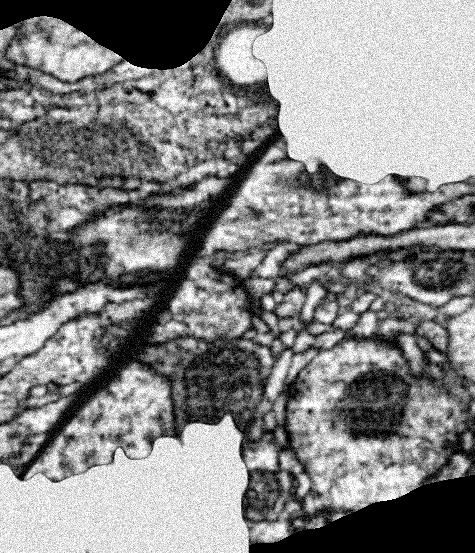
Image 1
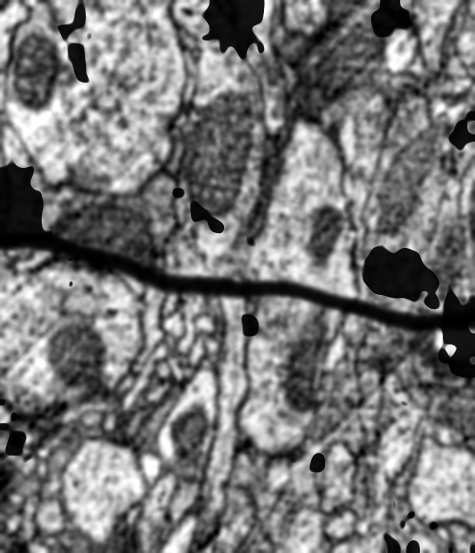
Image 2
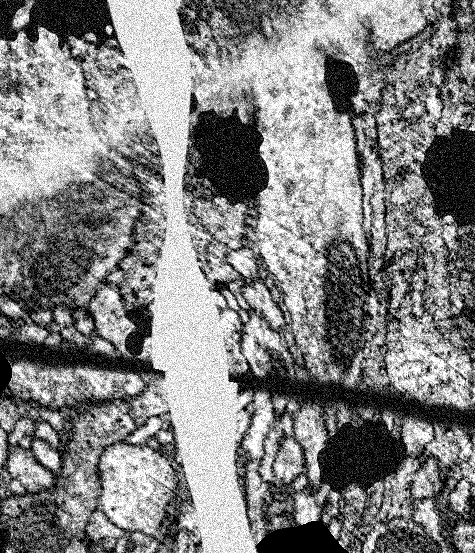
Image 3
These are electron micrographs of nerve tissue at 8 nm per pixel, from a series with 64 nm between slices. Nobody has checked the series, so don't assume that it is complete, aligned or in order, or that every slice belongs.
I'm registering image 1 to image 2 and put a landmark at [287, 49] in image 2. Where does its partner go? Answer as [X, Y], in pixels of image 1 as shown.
[28, 302]

